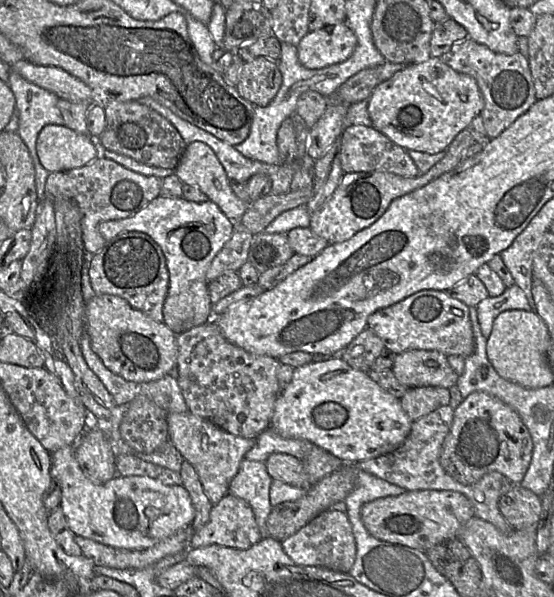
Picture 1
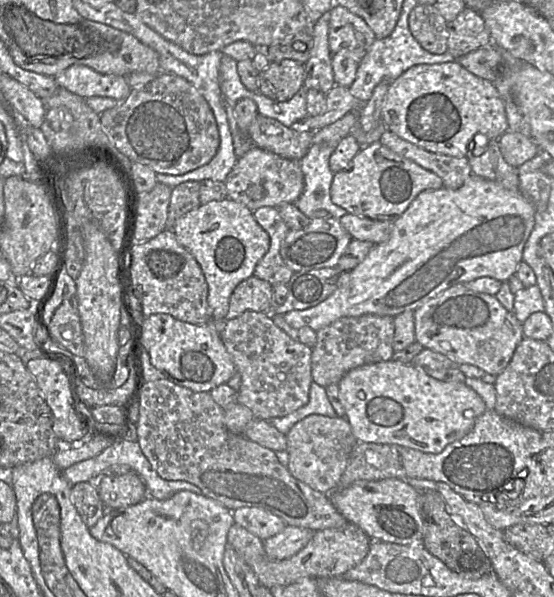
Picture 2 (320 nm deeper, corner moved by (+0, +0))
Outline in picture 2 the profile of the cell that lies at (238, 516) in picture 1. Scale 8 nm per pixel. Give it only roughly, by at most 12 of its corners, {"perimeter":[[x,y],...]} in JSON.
{"perimeter":[[257,507],[232,512],[234,522],[266,540],[286,528]]}

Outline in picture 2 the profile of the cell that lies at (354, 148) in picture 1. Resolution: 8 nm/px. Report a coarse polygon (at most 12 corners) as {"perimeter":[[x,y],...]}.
{"perimeter":[[389,130],[379,142],[458,189],[472,175],[466,156],[427,151]]}

